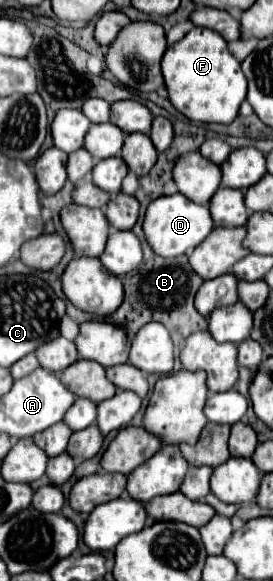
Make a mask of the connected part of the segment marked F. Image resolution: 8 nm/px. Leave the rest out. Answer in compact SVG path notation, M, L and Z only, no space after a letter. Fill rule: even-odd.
M194 26L180 42L172 44L164 52L162 74L170 102L186 118L196 122L230 124L246 98L246 76L240 62L228 50L226 40L208 28Z

